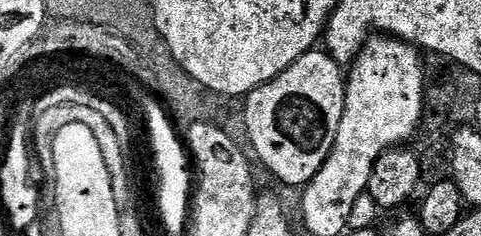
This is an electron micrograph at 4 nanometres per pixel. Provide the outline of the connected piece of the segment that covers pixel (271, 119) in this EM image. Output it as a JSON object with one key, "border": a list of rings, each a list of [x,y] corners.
{"border":[[[324,49],[309,51],[269,83],[256,87],[244,100],[249,145],[258,154],[260,166],[265,166],[275,178],[289,187],[304,188],[319,173],[335,145],[339,121],[343,121],[345,108],[345,81],[347,75],[342,64],[337,63]]]}

